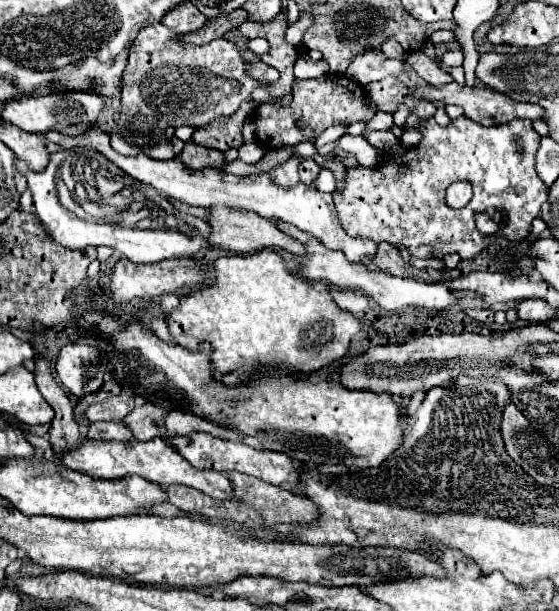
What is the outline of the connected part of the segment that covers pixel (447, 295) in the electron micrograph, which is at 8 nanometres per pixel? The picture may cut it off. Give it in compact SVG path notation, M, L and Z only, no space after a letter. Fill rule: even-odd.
M277 222L277 224L281 230L285 230L285 234L295 236L297 240L305 242L307 256L299 262L299 270L309 280L315 280L315 282L321 280L321 282L337 286L341 290L361 290L365 296L373 298L385 310L399 310L403 306L423 306L427 310L451 310L451 308L461 306L461 298L455 298L455 294L449 288L445 288L445 284L425 284L425 282L417 282L411 278L391 276L385 272L369 272L361 264L349 262L343 252L335 252L335 250L325 248L311 234L305 234L305 232L293 228L291 224L283 224L283 222Z

